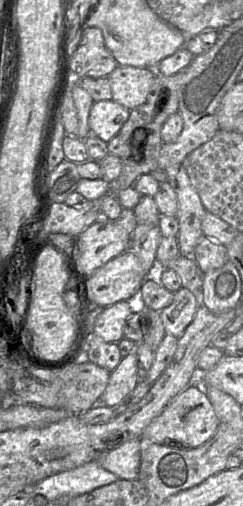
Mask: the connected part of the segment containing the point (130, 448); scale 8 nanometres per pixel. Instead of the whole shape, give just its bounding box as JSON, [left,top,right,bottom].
[96,439,140,480]

